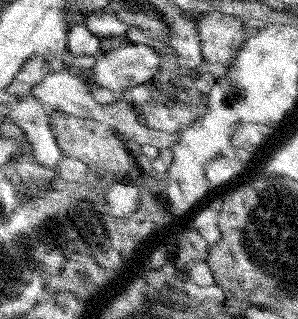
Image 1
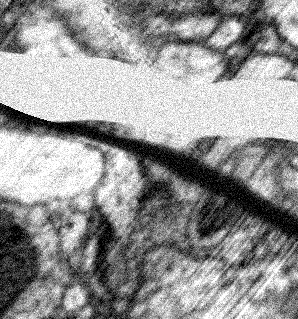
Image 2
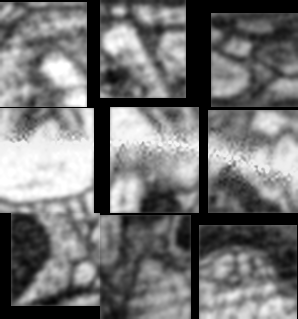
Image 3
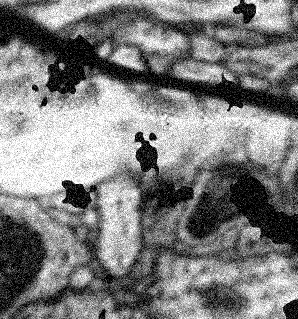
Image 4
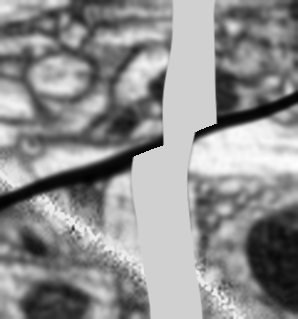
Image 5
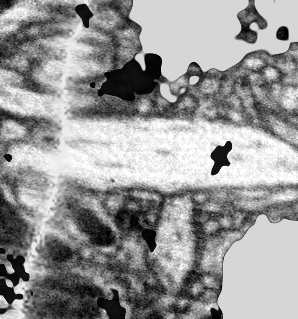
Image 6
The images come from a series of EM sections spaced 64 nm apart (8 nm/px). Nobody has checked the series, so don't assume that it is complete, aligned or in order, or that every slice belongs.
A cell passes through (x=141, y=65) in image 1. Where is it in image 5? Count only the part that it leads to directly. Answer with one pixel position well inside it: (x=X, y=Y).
(x=62, y=75)

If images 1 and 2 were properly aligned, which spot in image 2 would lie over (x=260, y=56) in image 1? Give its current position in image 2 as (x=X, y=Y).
(x=48, y=23)

